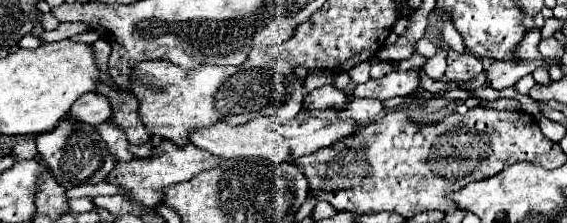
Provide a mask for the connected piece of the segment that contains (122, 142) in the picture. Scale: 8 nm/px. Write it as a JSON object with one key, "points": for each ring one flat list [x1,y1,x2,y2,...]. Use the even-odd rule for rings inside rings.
{"points":[[107,121,107,123,101,123,99,125,99,133,101,133,101,139,107,143,111,155,115,155,117,161,131,161,135,159,135,155,129,151,129,141,127,141,127,135,123,131,123,127,119,127,115,121]]}

